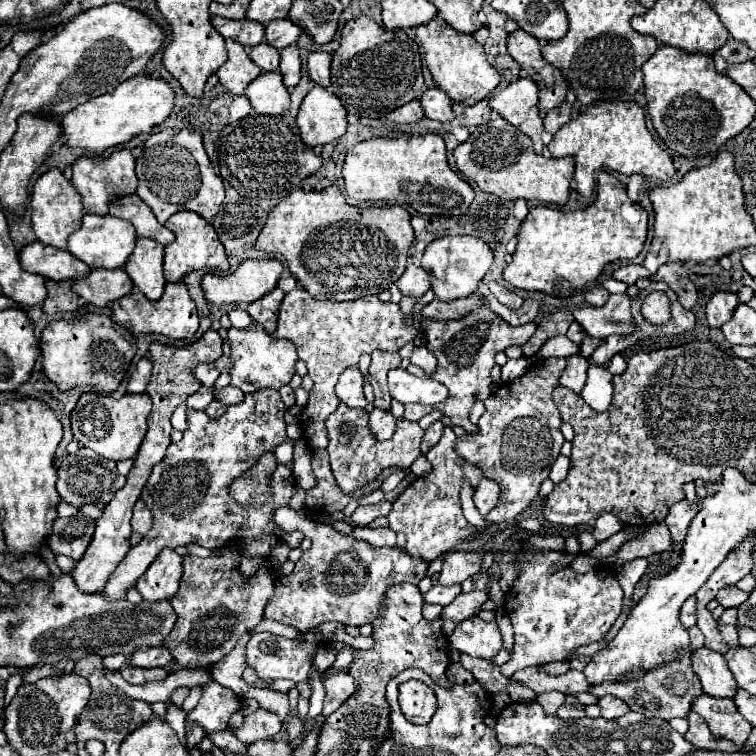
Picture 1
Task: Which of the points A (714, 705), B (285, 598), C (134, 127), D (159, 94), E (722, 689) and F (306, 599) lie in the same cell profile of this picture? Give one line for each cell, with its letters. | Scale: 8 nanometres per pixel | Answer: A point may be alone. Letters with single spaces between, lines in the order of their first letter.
A
B F
C D
E

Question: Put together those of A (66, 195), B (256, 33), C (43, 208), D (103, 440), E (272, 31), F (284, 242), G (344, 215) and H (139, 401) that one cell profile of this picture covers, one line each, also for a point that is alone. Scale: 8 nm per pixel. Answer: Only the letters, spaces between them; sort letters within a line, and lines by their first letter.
A C
B
D H
E
F G

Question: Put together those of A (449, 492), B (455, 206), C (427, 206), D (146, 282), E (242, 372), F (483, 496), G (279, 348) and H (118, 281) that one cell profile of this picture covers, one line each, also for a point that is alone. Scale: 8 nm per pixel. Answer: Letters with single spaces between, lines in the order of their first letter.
A
B C
D
E G
F
H

